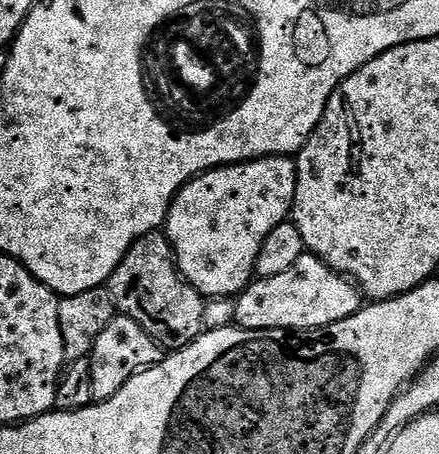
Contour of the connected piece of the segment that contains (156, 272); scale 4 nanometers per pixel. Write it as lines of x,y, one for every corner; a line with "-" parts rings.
157,230
138,238
128,248
122,262
114,270
106,285
114,298
117,309
123,315
134,318
150,338
160,343
165,350
184,348
205,331
205,297
176,267
172,243
163,231

